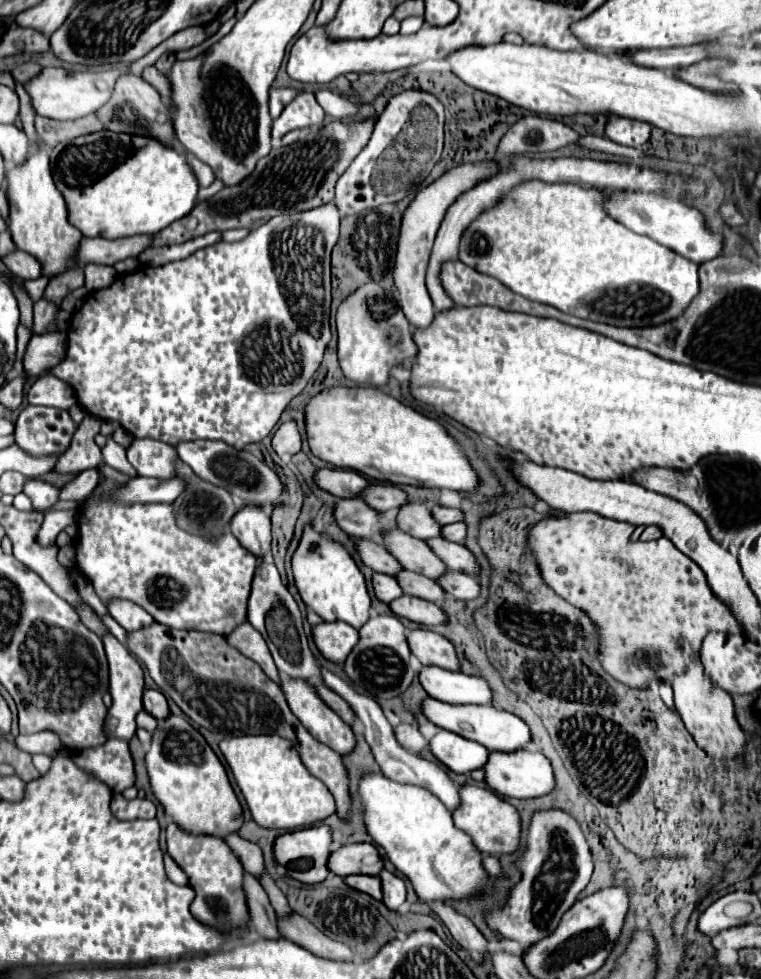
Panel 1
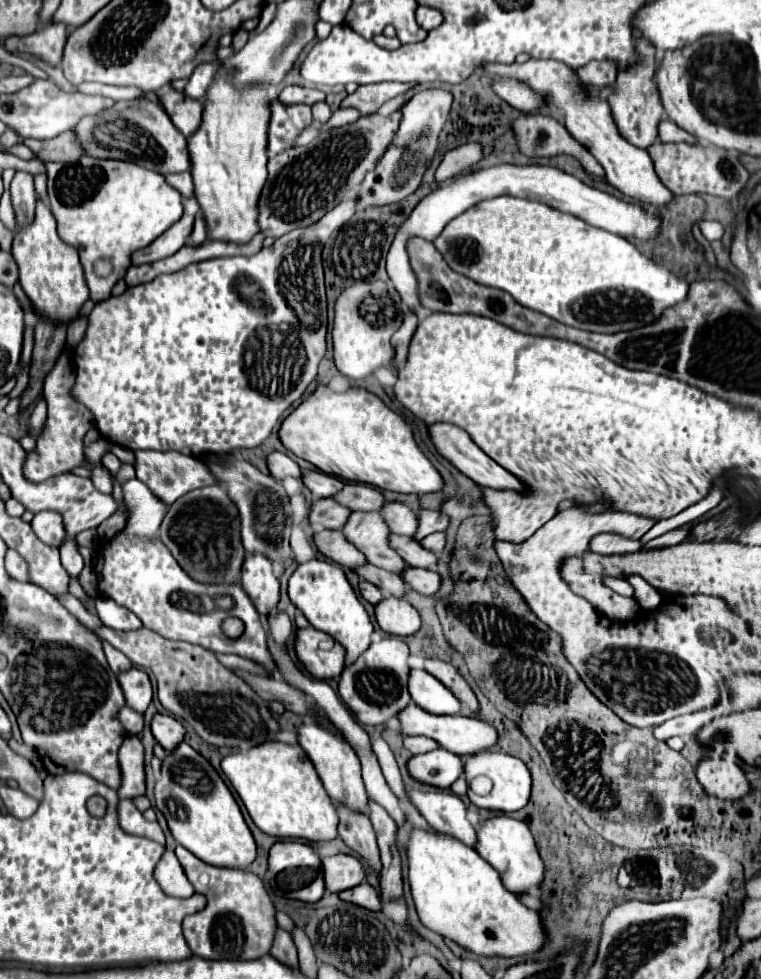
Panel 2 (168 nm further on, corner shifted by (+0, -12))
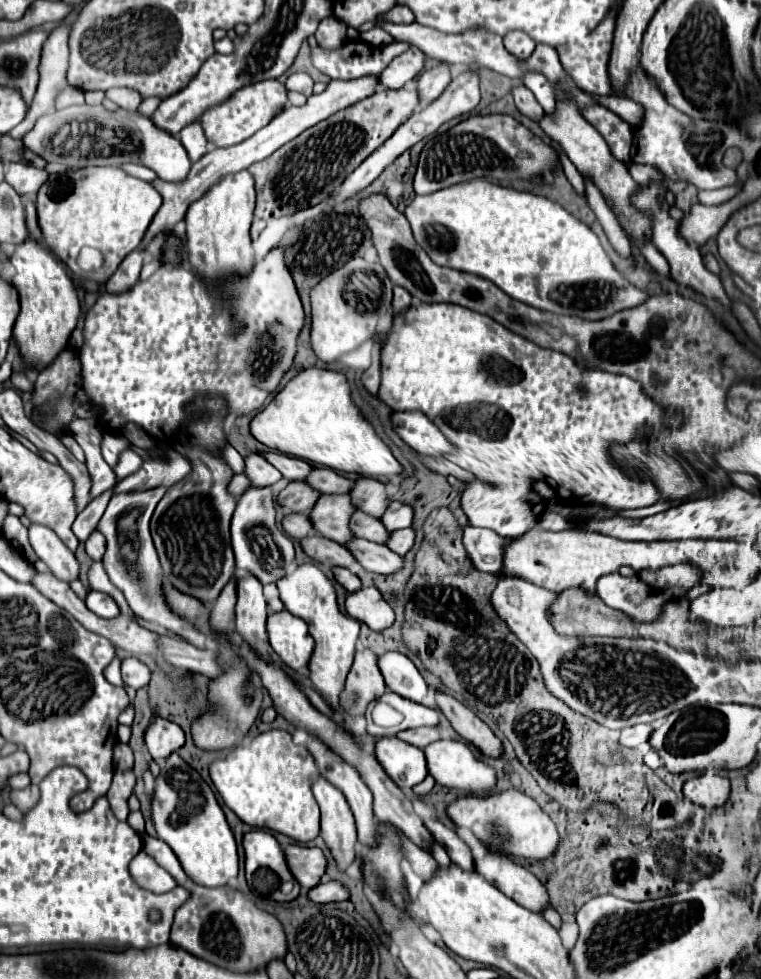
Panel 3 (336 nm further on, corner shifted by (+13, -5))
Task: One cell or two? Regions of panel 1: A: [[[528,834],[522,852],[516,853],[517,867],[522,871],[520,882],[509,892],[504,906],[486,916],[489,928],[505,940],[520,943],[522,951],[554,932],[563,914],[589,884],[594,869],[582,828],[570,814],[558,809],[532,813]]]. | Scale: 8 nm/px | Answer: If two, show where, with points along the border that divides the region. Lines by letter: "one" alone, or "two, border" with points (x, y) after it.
A: one

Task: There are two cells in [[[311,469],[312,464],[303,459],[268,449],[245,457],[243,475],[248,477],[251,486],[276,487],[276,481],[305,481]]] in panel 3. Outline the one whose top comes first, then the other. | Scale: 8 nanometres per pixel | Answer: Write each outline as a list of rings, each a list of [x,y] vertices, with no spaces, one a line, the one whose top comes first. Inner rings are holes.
[[[268,449],[267,451],[262,451],[259,455],[265,457],[266,461],[270,462],[270,465],[282,473],[284,482],[305,481],[311,469],[313,469],[312,464],[307,461],[291,457],[285,453],[277,453]]]
[[[250,454],[245,457],[243,475],[248,477],[251,486],[258,488],[276,487],[274,484],[276,481],[280,483],[283,481],[282,473],[259,454]]]

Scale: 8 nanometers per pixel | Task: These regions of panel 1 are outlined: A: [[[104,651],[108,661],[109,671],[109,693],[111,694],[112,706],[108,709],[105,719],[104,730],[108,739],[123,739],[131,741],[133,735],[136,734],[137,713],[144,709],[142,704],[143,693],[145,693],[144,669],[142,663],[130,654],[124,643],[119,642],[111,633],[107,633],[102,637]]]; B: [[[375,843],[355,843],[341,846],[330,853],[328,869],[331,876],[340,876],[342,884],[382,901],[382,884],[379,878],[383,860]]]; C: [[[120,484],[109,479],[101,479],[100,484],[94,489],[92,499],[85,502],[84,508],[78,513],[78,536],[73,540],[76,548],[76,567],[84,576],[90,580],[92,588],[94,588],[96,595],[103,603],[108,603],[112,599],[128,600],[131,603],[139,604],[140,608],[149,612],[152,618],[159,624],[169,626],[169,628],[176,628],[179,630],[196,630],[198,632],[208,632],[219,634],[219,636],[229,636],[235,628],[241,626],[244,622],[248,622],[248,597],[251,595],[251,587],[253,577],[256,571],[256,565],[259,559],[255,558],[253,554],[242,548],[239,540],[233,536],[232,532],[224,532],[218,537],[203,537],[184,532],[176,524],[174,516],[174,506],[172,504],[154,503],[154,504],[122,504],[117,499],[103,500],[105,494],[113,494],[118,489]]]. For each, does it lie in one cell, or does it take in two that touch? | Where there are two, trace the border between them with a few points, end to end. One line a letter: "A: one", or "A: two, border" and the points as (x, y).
A: one
B: two, border (378, 875), (352, 874), (347, 875), (342, 880)
C: one

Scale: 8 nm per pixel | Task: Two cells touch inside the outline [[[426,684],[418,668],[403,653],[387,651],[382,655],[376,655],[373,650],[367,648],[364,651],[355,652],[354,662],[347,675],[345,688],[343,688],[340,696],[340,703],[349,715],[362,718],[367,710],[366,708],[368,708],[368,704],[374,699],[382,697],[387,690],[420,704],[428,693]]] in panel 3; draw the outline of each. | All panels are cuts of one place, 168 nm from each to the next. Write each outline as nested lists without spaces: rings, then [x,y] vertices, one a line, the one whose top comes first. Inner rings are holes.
[[[373,650],[355,652],[354,662],[340,696],[342,708],[349,715],[364,717],[368,704],[387,692],[384,677],[377,665],[378,656]]]
[[[396,651],[377,656],[378,669],[384,677],[387,690],[418,704],[426,698],[427,683],[410,658]]]

